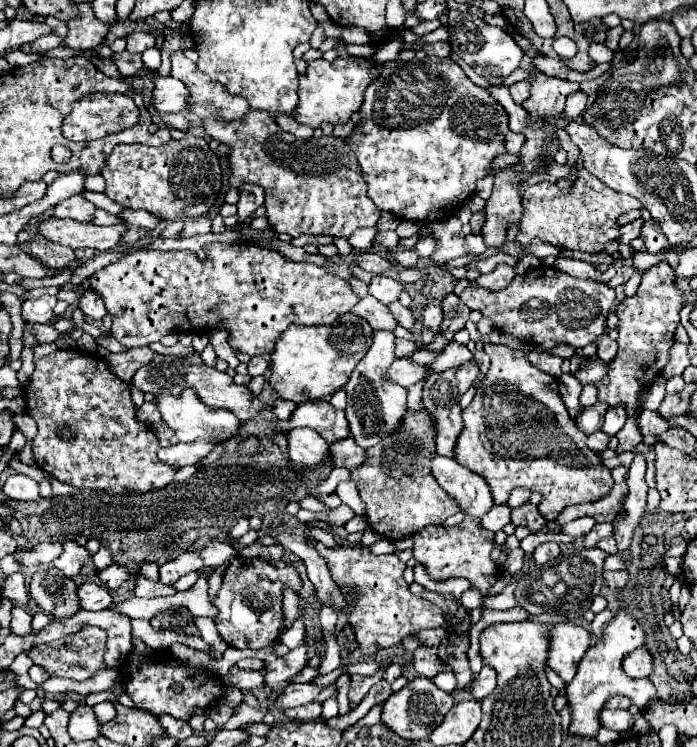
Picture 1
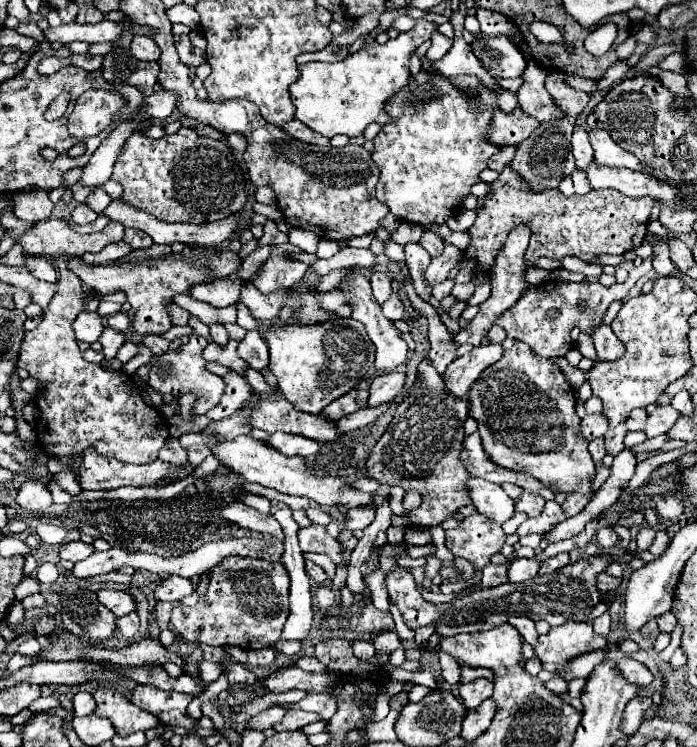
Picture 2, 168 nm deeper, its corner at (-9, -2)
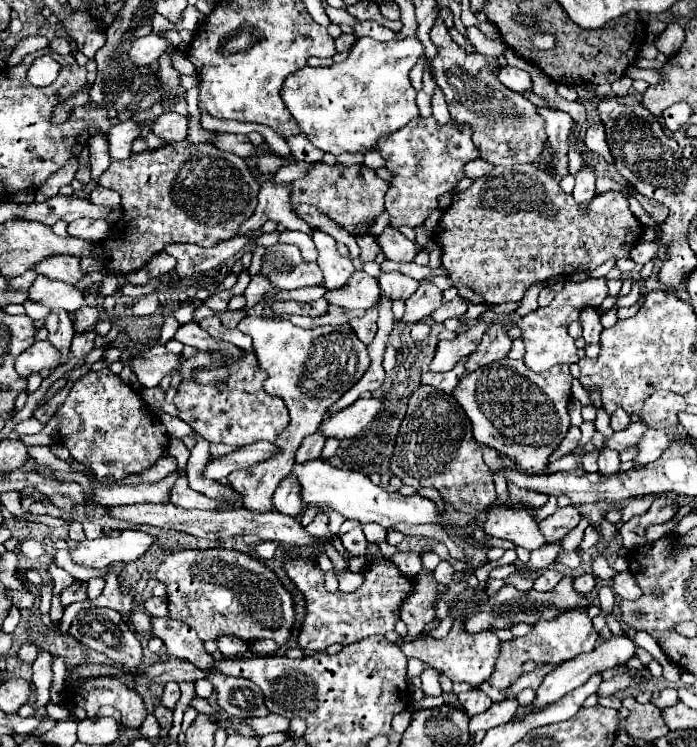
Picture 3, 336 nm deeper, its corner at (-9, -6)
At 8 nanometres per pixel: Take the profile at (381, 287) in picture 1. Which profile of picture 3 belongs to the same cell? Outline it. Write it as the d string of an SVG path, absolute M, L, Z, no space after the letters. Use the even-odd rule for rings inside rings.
M359 270L359 272L355 272L355 278L351 278L351 282L343 290L327 292L325 300L329 304L337 304L337 306L345 306L345 308L367 310L367 308L379 304L381 288L379 288L377 278Z

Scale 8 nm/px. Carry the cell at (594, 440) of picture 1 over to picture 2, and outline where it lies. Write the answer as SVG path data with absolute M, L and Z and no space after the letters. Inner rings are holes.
M595 438L593 442L589 442L589 452L591 452L591 458L595 462L601 462L603 456L605 456L605 446L603 446L603 438Z

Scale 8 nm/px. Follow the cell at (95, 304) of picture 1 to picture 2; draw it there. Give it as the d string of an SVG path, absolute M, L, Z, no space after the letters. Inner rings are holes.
M81 312L77 316L73 328L75 328L77 340L93 344L95 340L99 340L105 326L103 326L103 318L97 312Z

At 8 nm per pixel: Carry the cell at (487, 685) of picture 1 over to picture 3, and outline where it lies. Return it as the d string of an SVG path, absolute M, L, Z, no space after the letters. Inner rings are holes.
M473 688L469 692L461 692L459 694L459 702L461 702L461 706L465 708L465 712L469 716L485 712L493 704L491 698L487 698L487 694L483 690L479 690L479 688Z

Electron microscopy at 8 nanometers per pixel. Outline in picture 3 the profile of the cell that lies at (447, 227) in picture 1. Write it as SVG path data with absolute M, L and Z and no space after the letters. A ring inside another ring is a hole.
M419 280L419 288L405 302L407 310L401 320L403 322L419 322L425 316L429 316L433 310L437 310L441 304L443 304L443 294L437 286L433 286L433 280Z

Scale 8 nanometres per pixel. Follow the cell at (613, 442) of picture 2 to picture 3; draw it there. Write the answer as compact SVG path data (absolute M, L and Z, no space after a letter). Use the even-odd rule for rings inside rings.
M605 448L601 450L599 454L599 472L603 474L613 474L615 470L619 470L619 452L617 450L611 450L611 448Z

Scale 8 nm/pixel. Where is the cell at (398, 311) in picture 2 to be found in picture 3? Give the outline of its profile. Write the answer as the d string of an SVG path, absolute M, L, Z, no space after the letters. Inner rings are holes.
M399 271L383 274L378 281L380 288L390 298L391 302L395 302L395 300L405 302L417 290L417 280L405 276Z

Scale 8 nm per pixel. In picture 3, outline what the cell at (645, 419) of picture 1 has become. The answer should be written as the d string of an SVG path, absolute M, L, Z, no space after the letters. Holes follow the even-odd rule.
M617 410L613 416L611 416L611 428L621 432L621 430L627 430L627 426L631 424L631 416L625 412L625 410Z

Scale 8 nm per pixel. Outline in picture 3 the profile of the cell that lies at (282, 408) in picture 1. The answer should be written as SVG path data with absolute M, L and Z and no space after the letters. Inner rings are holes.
M187 322L187 324L179 326L179 330L175 334L175 340L183 342L183 344L189 344L189 346L195 346L197 350L207 350L207 352L219 350L219 352L223 352L223 354L227 354L227 356L231 356L235 360L241 360L245 356L245 352L241 348L237 348L231 342L213 338L197 322Z

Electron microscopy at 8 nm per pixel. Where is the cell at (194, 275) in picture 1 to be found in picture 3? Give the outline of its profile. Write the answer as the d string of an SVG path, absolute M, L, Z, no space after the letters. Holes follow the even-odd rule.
M75 256L47 258L45 262L39 262L39 266L35 266L35 272L43 274L47 278L67 282L71 286L77 286L85 278L85 272L81 270L81 262Z

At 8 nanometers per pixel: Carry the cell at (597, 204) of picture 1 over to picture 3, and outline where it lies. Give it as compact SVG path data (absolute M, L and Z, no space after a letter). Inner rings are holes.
M533 164L497 166L483 178L477 178L471 188L463 190L459 198L453 200L439 226L437 242L443 246L441 264L453 280L453 286L459 290L459 296L475 304L485 302L493 306L519 302L527 286L543 282L553 274L565 276L573 272L591 272L611 258L629 258L629 252L643 238L643 226L619 190L597 194L583 212L573 196L559 188L557 180Z

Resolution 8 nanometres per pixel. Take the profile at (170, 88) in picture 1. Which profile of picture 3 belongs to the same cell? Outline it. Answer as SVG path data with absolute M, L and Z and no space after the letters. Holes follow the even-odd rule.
M127 118L117 126L111 126L107 134L107 148L111 160L127 160L131 156L131 144L135 142L135 138L141 136L141 128L143 122L135 118Z

